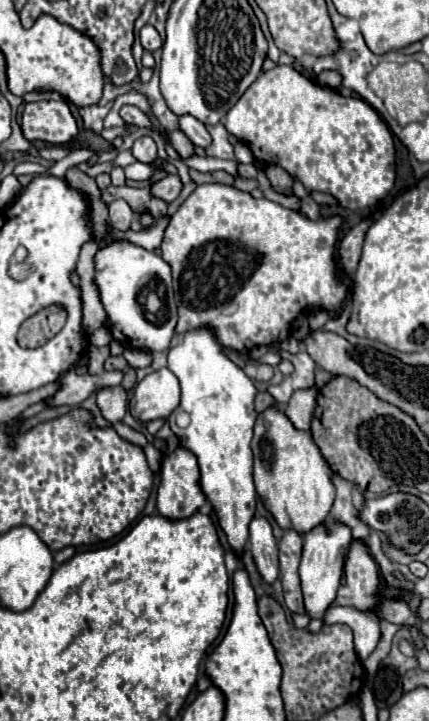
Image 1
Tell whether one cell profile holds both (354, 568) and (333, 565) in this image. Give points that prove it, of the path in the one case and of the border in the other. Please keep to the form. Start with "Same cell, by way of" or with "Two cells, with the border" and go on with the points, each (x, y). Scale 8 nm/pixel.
Two cells, with the border (332, 606), (333, 601), (337, 596), (337, 591), (339, 590), (339, 587), (342, 585), (343, 582), (346, 555), (348, 553), (351, 543), (354, 540)

